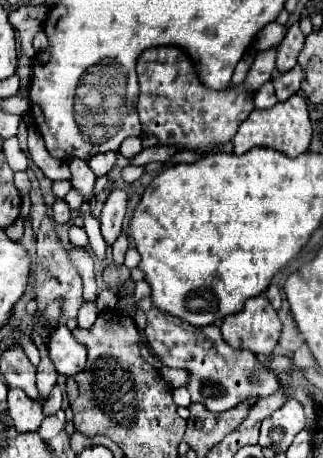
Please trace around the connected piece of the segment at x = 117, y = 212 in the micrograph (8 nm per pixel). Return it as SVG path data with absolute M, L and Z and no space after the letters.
M123 190L111 192L101 214L101 232L107 244L113 244L119 238L125 218L125 208L127 208L127 194Z

